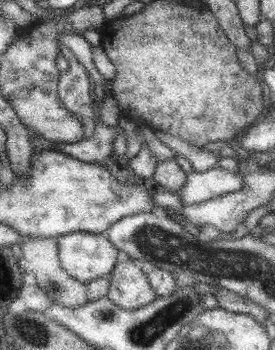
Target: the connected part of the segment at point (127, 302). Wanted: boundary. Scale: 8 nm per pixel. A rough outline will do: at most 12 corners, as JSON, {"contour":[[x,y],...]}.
{"contour":[[130,258],[116,263],[106,297],[123,310],[157,298]]}

